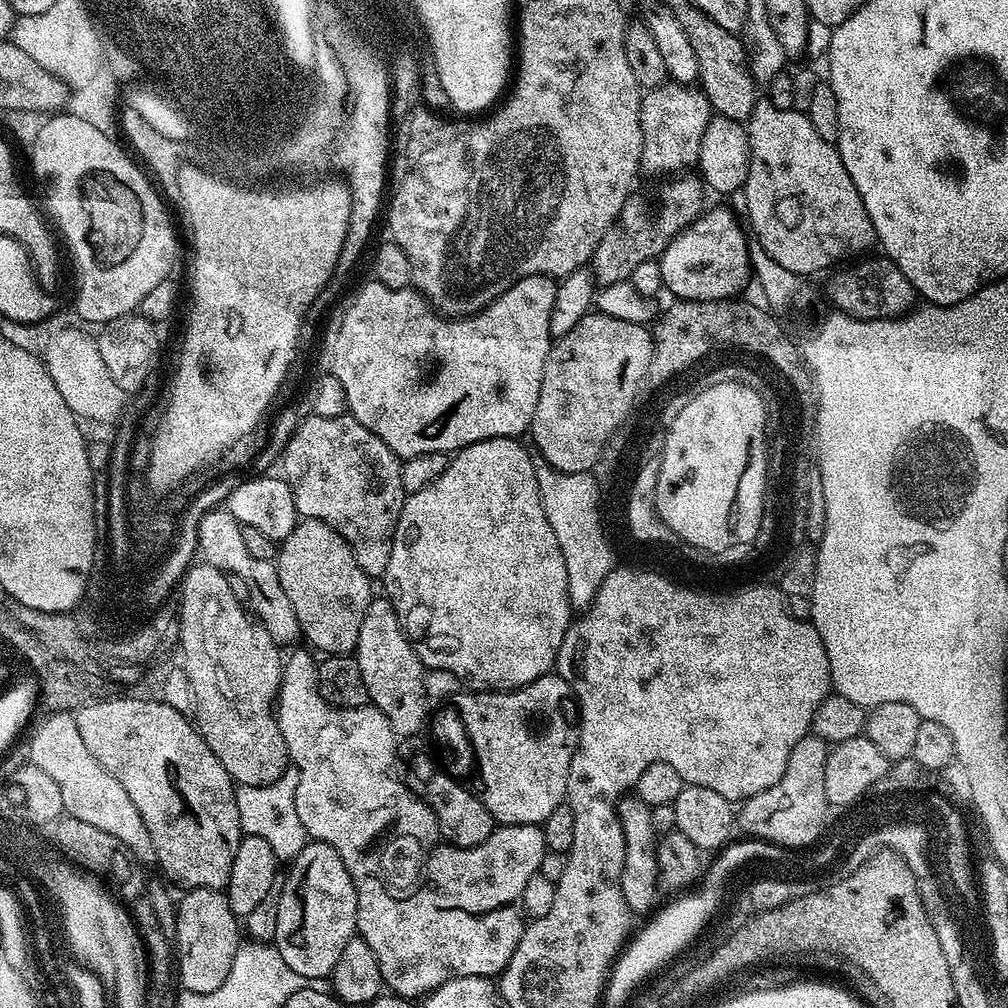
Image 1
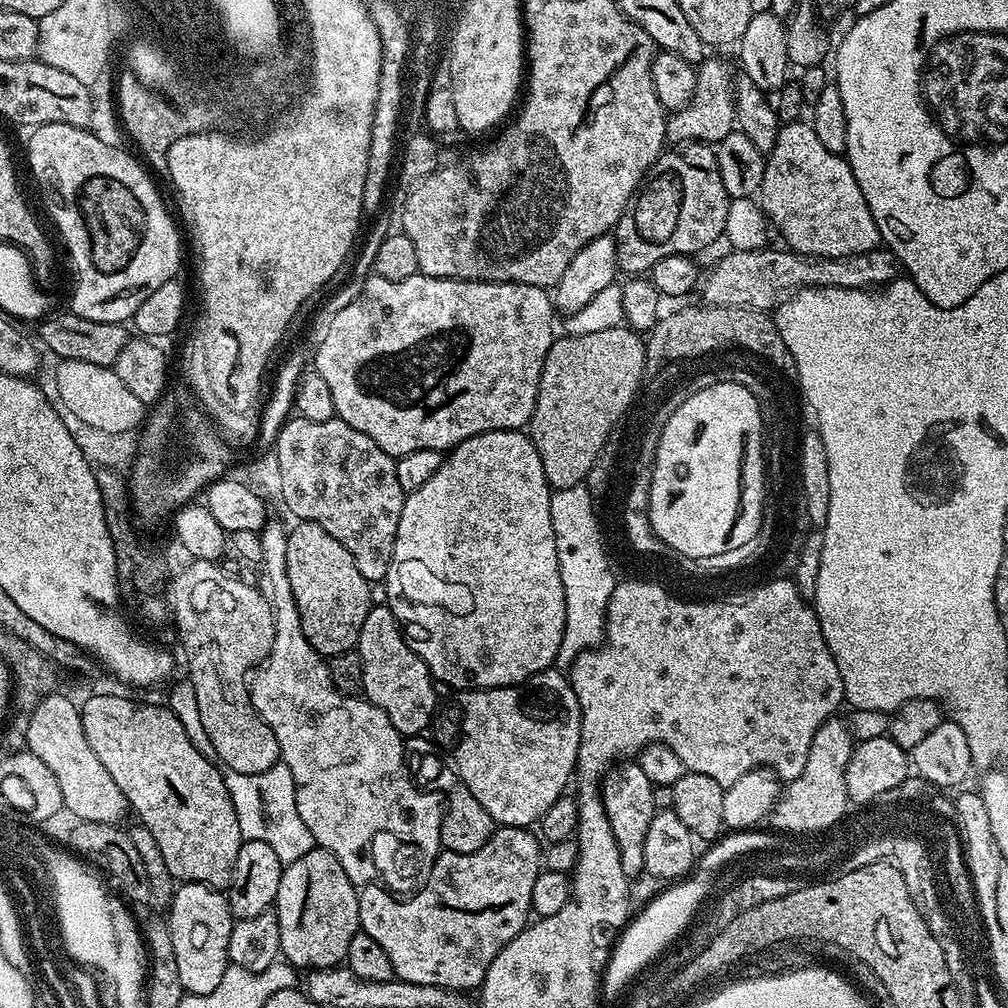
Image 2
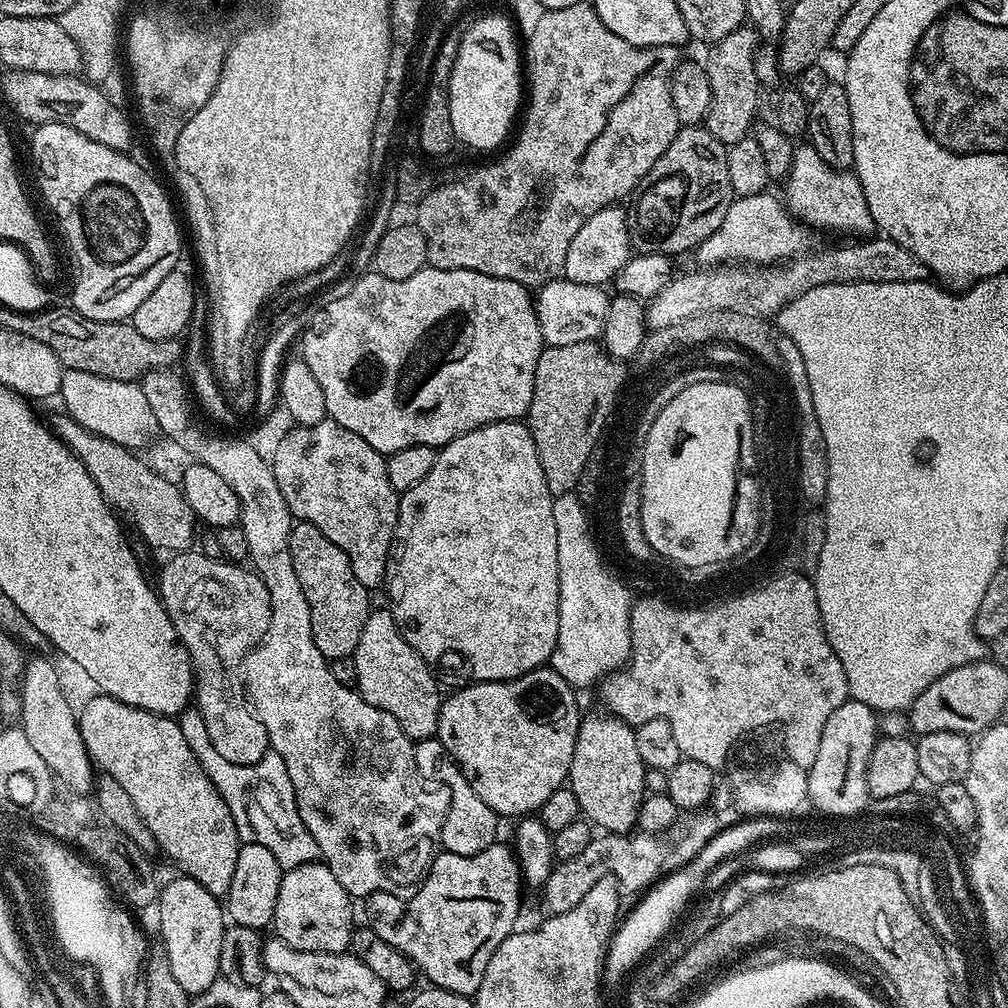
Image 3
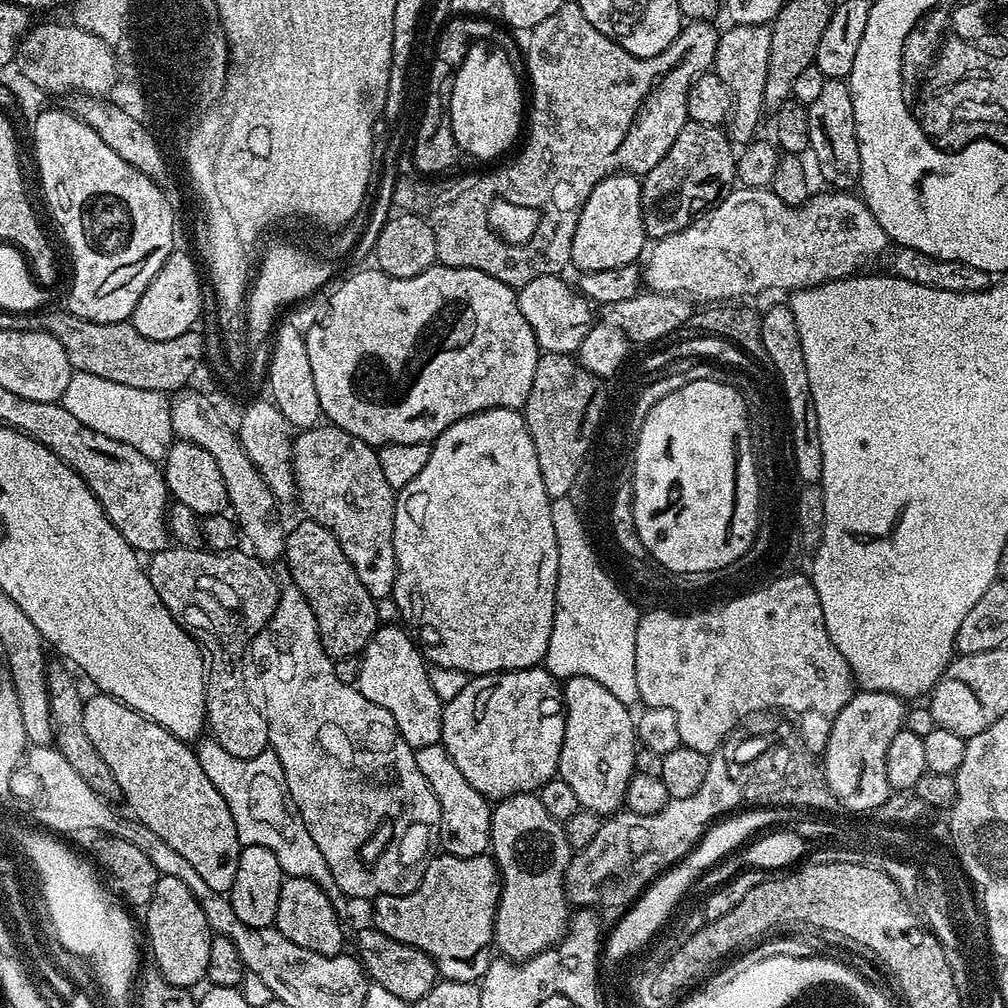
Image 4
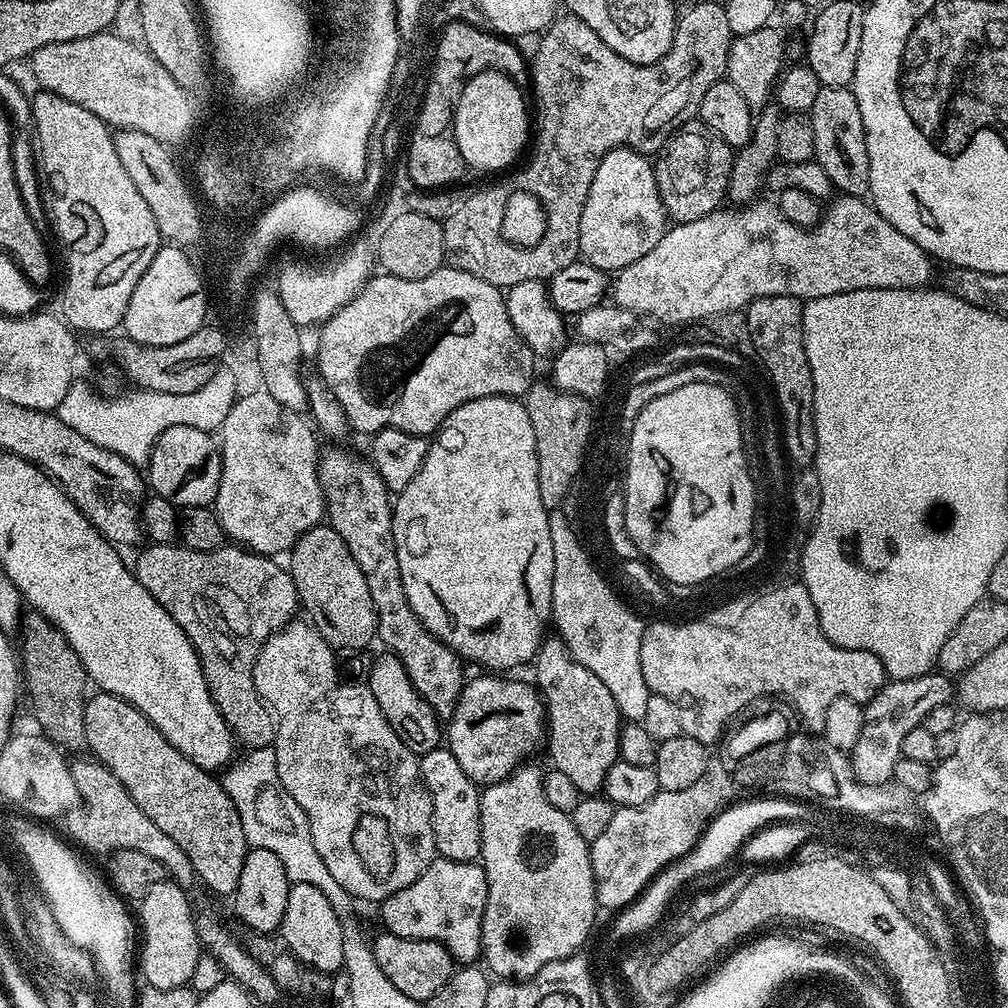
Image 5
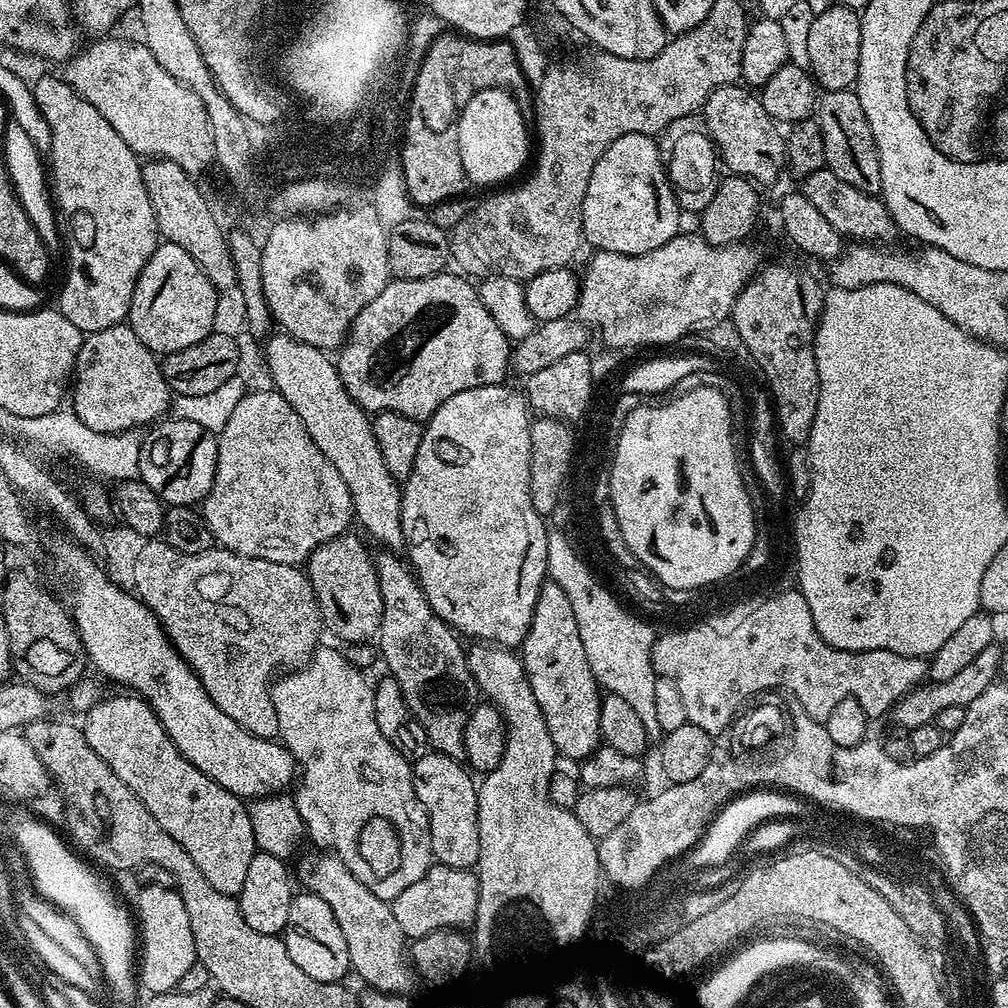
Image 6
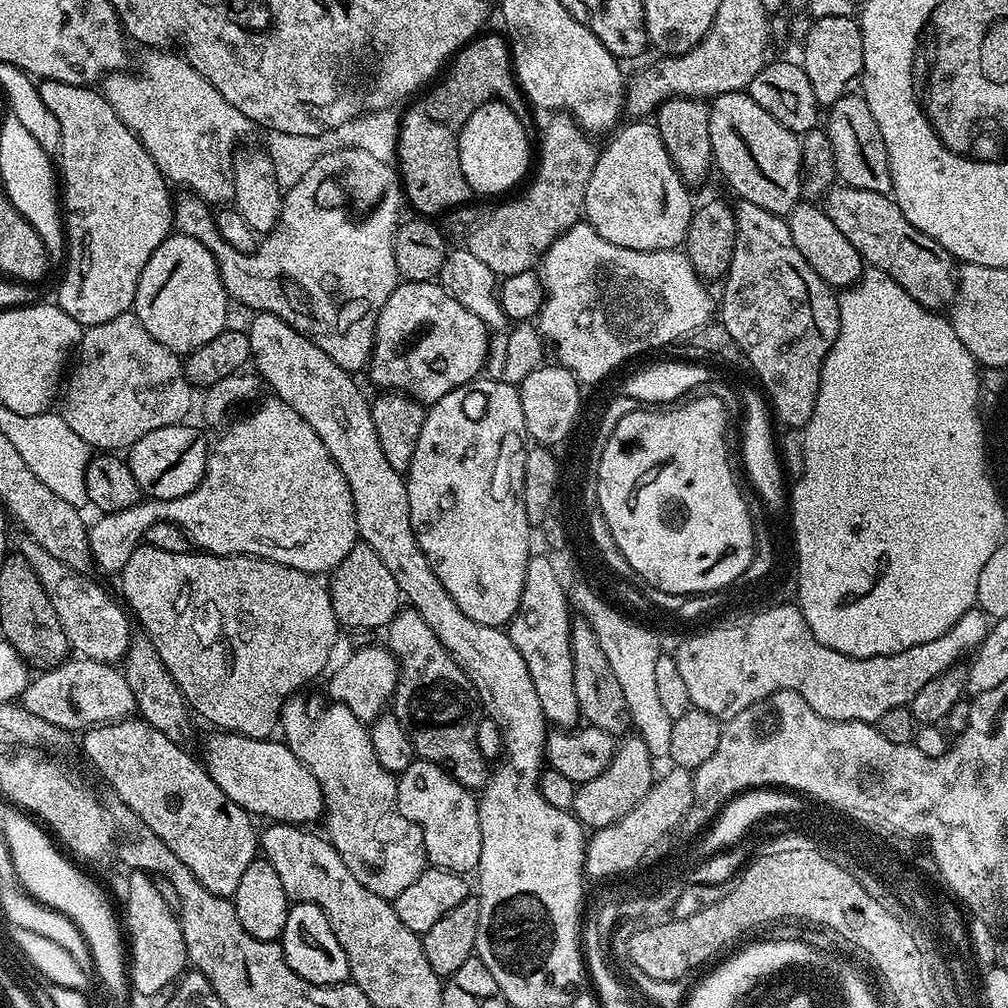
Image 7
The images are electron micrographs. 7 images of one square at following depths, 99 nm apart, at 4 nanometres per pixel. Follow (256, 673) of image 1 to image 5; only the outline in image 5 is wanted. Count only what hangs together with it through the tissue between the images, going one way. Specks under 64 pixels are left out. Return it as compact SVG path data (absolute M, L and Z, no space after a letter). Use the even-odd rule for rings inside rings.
M149 543L147 547L139 549L141 552L134 563L138 582L142 582L142 586L146 586L146 590L150 590L150 594L154 594L159 604L171 614L174 622L186 630L200 655L206 686L233 737L248 750L269 747L276 739L276 726L268 705L256 693L254 662L265 642L297 615L298 597L291 572L283 563L276 564L280 562L273 557L261 556L240 546L223 546L213 552L199 552L179 543Z

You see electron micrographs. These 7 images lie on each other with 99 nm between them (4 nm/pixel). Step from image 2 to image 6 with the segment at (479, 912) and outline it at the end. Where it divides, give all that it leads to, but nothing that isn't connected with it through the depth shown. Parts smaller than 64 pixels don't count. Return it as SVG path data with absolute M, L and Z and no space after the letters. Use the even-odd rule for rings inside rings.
M436 862L414 886L406 886L402 894L390 901L392 913L408 938L425 936L439 928L464 930L467 924L468 927L475 925L479 889L480 878L475 871Z

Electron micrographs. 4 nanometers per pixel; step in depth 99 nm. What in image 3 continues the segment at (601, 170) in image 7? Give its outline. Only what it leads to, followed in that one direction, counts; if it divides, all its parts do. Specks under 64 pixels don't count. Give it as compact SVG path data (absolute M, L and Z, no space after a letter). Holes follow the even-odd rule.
M620 206L600 208L586 222L582 222L582 230L574 234L574 242L570 242L570 250L566 250L566 262L562 273L563 279L579 284L599 284L608 286L616 279L616 275L632 259L632 235L628 232L628 214Z

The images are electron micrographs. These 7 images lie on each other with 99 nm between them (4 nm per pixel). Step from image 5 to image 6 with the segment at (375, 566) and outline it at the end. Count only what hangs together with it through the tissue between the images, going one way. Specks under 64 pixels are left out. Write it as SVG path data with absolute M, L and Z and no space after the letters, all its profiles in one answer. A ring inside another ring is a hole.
M380 550L380 553L375 553L374 556L378 590L382 592L382 622L378 633L378 652L382 657L382 664L384 660L385 666L388 667L387 675L398 682L410 714L426 730L429 745L444 756L463 761L464 727L472 709L478 703L476 679L468 669L468 654L465 645L460 645L461 637L448 627L446 621L438 618L438 614L434 614L411 567L401 557L400 561L396 556L399 555L392 550Z

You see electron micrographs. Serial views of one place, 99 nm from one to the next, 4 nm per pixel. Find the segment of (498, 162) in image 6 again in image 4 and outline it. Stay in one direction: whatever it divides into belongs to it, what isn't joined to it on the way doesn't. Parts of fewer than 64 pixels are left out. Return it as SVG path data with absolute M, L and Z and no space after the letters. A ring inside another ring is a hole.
M492 42L469 43L466 58L452 78L450 94L450 122L456 147L480 160L502 155L516 139L521 139L522 113L526 108L526 96L520 93L520 80L512 69L511 58L498 45L488 43Z

